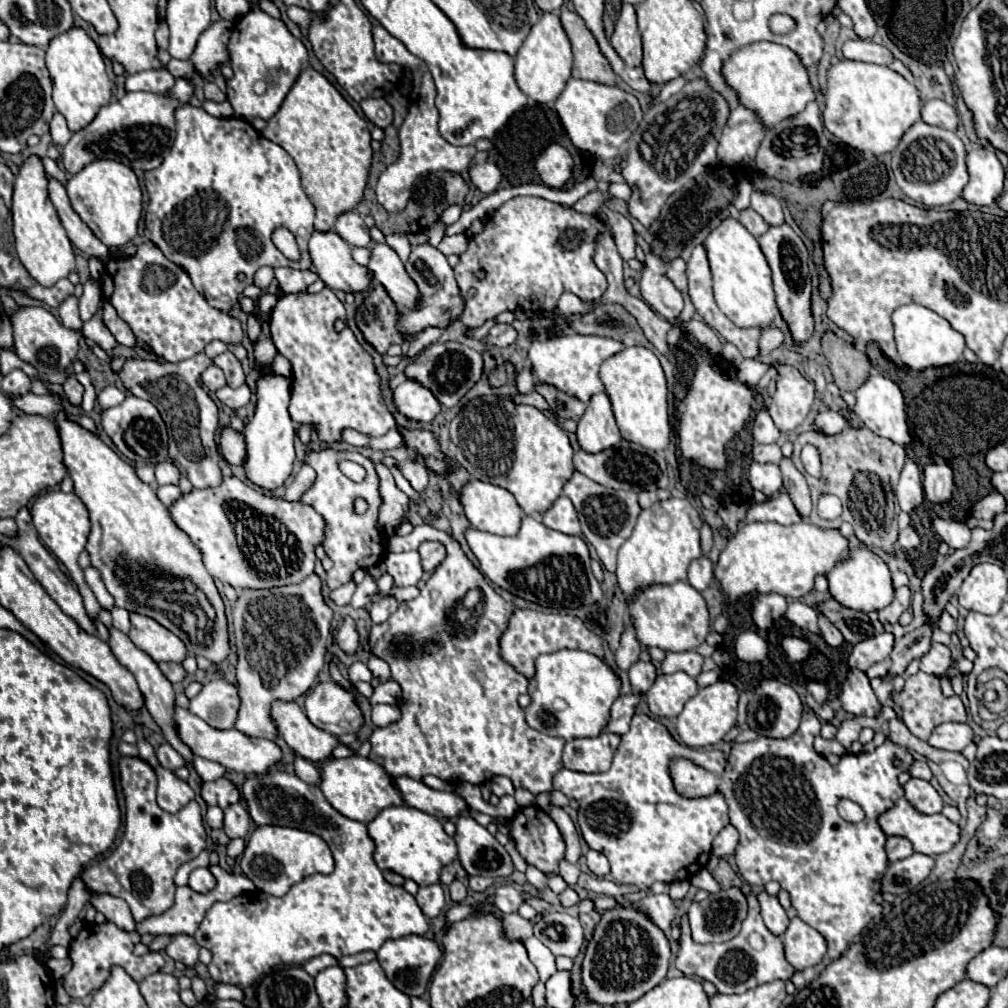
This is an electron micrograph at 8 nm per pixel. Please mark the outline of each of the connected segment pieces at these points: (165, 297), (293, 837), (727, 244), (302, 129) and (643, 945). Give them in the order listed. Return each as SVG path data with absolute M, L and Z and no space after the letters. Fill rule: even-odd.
M143 243L137 253L127 259L111 259L101 277L101 289L117 315L131 325L135 337L147 341L165 361L177 363L189 359L215 339L231 345L239 345L243 339L241 323L229 313L211 307L193 287L189 275L169 261L153 243Z
M261 825L251 833L239 865L241 865L241 871L245 873L245 877L249 877L259 891L281 897L295 883L303 881L307 875L331 873L333 855L331 855L329 845L319 835L313 835L313 833L307 833L301 829L293 829L293 827Z
M729 217L715 231L711 231L705 239L705 249L711 263L713 291L719 309L737 327L769 327L777 315L777 303L771 285L771 269L757 239L739 221Z
M307 67L301 71L299 79L287 93L283 107L267 121L263 135L271 139L273 143L279 143L295 159L297 169L301 173L301 185L317 209L315 229L333 231L337 217L341 213L353 211L363 199L363 191L365 191L369 167L371 167L371 155L373 155L371 133L369 133L367 123L355 113L355 109L341 97L341 93L321 73Z
M617 905L607 909L595 925L581 963L581 991L599 1005L633 1003L659 985L669 969L671 949L665 933L639 909Z

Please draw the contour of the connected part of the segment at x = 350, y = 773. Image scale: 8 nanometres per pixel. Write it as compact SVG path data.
M353 755L347 759L329 759L323 763L323 777L321 777L321 791L327 797L327 801L345 817L361 823L373 821L379 811L385 807L403 805L403 797L395 785L395 777L391 777L379 763Z

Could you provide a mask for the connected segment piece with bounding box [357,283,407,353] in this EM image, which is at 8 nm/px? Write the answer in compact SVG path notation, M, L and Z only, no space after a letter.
M377 283L357 309L357 327L379 353L387 353L389 345L403 343L407 339L407 335L397 329L397 323L399 309L385 287Z

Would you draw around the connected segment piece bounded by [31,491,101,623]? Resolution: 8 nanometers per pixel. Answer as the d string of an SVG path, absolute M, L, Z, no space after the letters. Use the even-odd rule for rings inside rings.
M47 491L43 495L39 495L31 507L31 515L33 515L33 523L39 531L39 537L43 541L43 545L69 569L71 577L75 579L75 583L79 585L79 593L85 601L85 609L87 615L91 617L91 621L97 621L97 615L101 611L101 605L97 603L93 591L87 587L85 579L83 579L83 569L77 565L77 557L79 553L85 549L87 543L87 535L89 535L89 515L87 515L87 507L83 507L83 501L75 495L75 493L63 493L63 491Z

